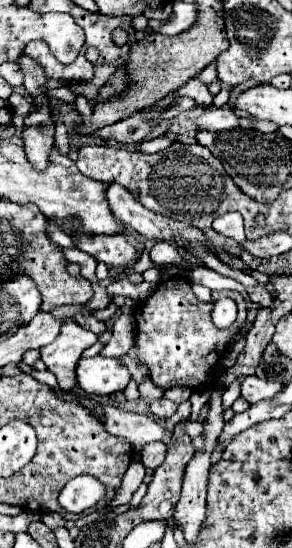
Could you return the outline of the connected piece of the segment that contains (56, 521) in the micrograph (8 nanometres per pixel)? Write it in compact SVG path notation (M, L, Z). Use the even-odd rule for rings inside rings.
M47 512L42 516L42 522L47 525L51 530L65 526L65 518L56 512Z

